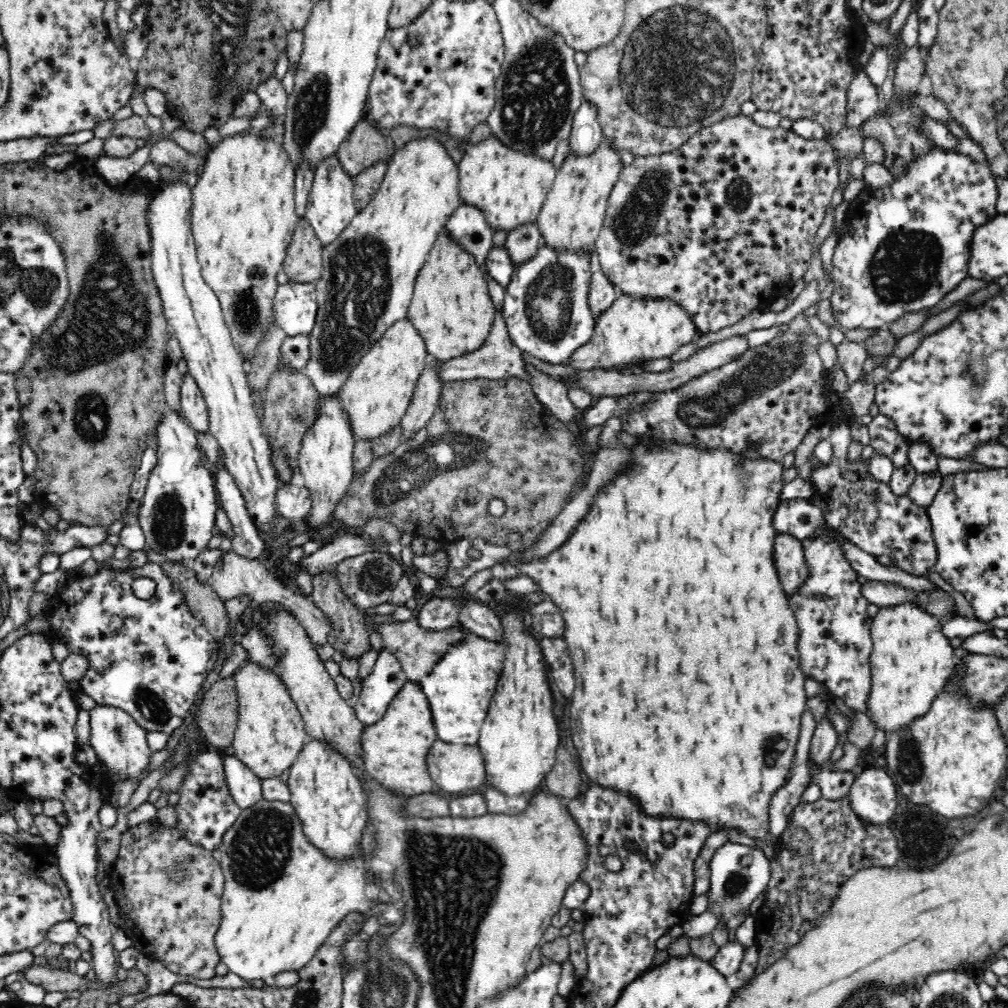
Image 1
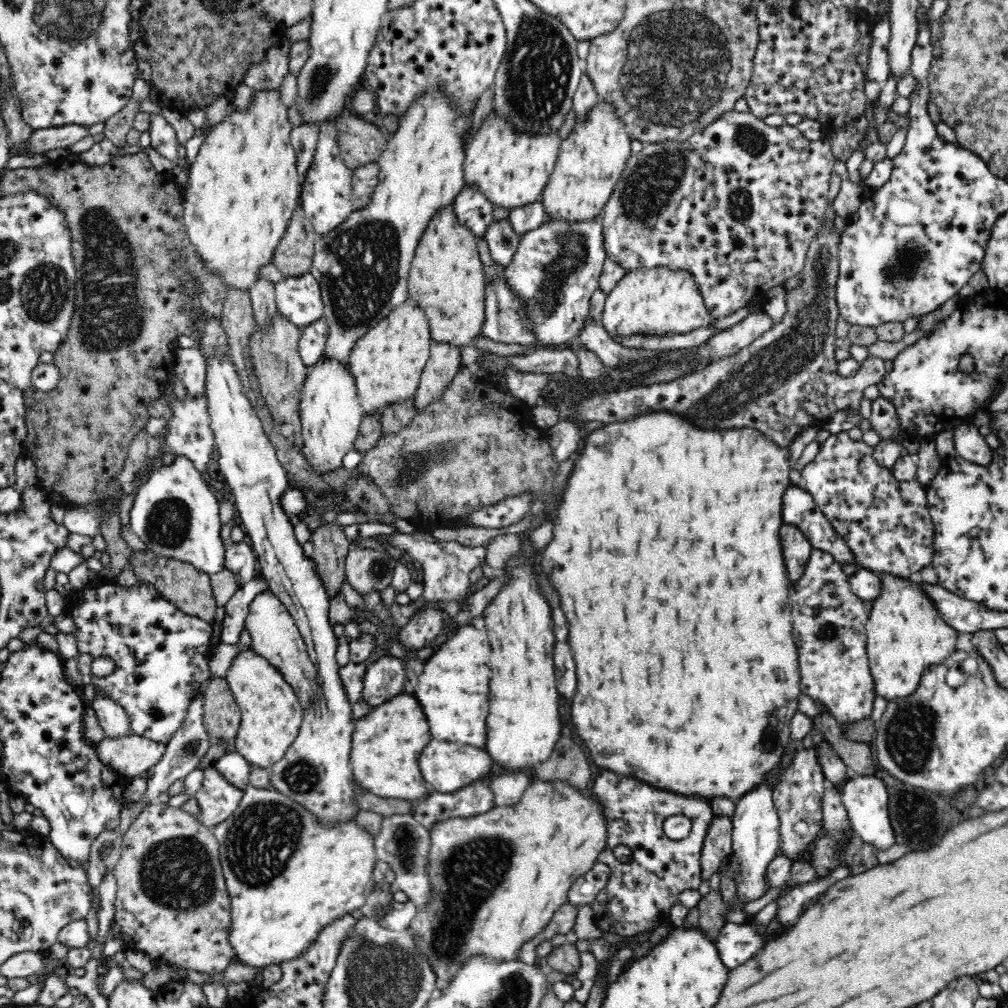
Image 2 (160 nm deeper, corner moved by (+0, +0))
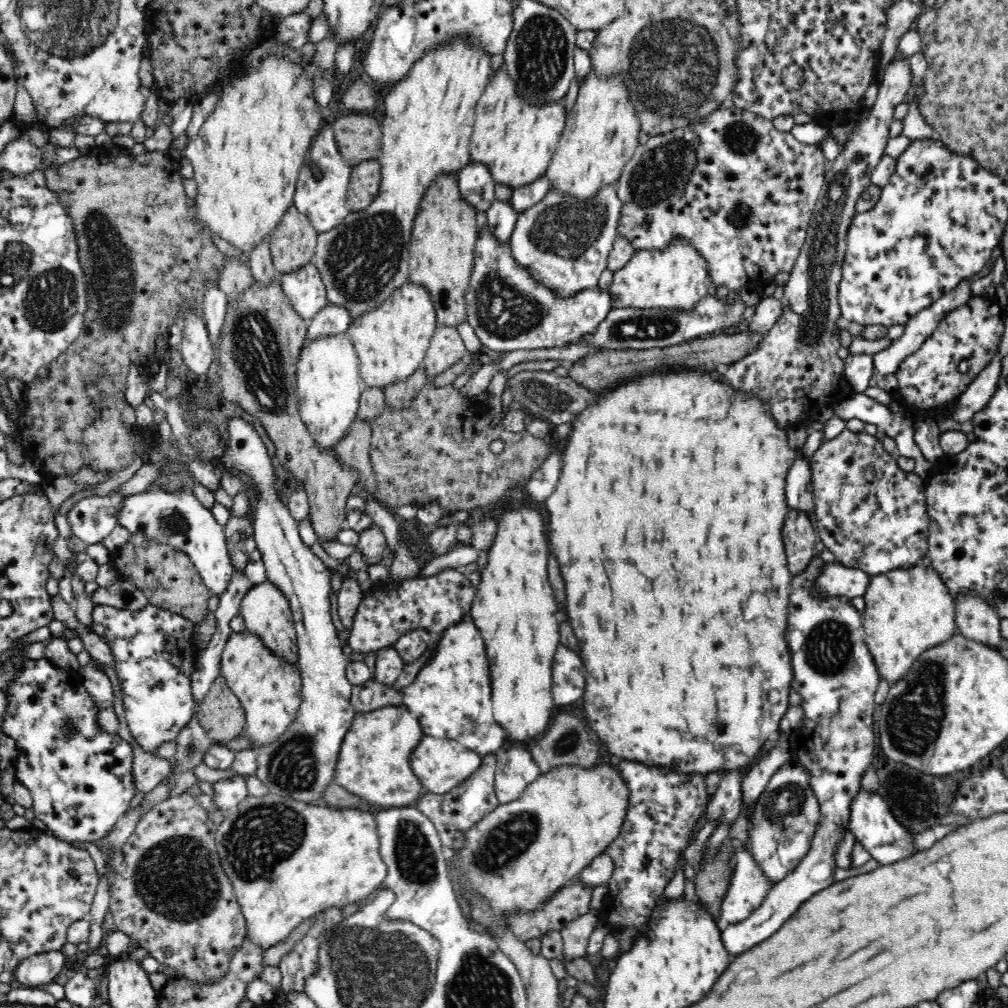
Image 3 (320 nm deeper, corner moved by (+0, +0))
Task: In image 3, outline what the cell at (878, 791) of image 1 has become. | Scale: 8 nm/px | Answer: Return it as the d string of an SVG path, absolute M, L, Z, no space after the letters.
M861 789L856 795L850 807L849 830L880 865L904 860L918 852L914 834L896 819L888 803L878 793Z

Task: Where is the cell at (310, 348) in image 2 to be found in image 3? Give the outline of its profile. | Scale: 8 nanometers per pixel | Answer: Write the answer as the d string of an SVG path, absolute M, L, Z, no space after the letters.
M328 302L307 322L307 338L318 338L326 334L344 333L350 326L352 316L341 304Z

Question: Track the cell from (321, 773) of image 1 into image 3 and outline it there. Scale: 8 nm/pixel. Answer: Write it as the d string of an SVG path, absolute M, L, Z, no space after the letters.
M230 414L229 418L225 418L228 452L216 466L223 470L244 472L252 479L258 496L256 507L252 509L256 550L264 557L267 578L282 590L290 603L297 634L297 666L301 670L303 686L302 701L289 727L274 742L252 747L256 755L254 775L268 786L272 794L304 803L318 803L324 788L334 780L342 740L357 715L350 703L353 687L347 679L350 659L342 653L338 630L332 620L330 569L301 539L299 522L276 494L275 458L268 454L254 426L238 415Z

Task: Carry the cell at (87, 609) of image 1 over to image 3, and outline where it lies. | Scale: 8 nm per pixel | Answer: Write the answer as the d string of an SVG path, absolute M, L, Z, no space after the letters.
M94 604L92 618L90 629L110 645L115 656L115 673L124 692L123 704L129 732L144 752L159 756L157 748L174 740L197 712L198 704L192 693L190 676L200 650L194 645L194 623L150 604L139 611Z

